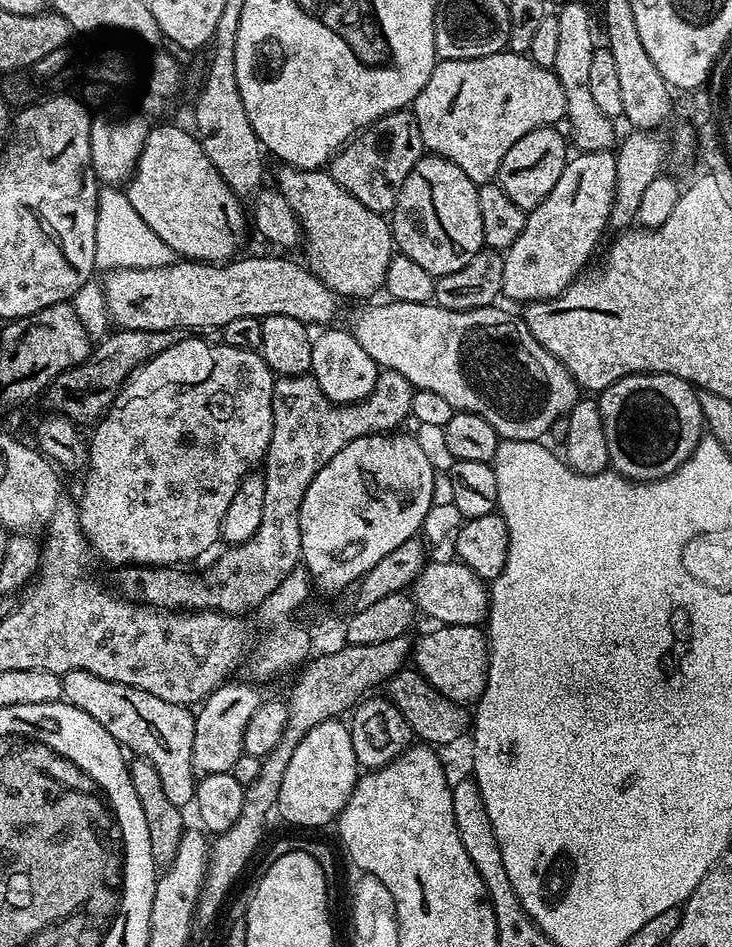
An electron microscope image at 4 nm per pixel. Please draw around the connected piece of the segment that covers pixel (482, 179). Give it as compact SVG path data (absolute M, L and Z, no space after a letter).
M507 50L469 60L437 59L434 70L410 105L422 134L425 149L433 156L448 159L476 185L491 184L502 166L502 158L518 138L526 138L530 130L556 126L567 117L566 94L551 68L538 66L527 55Z

